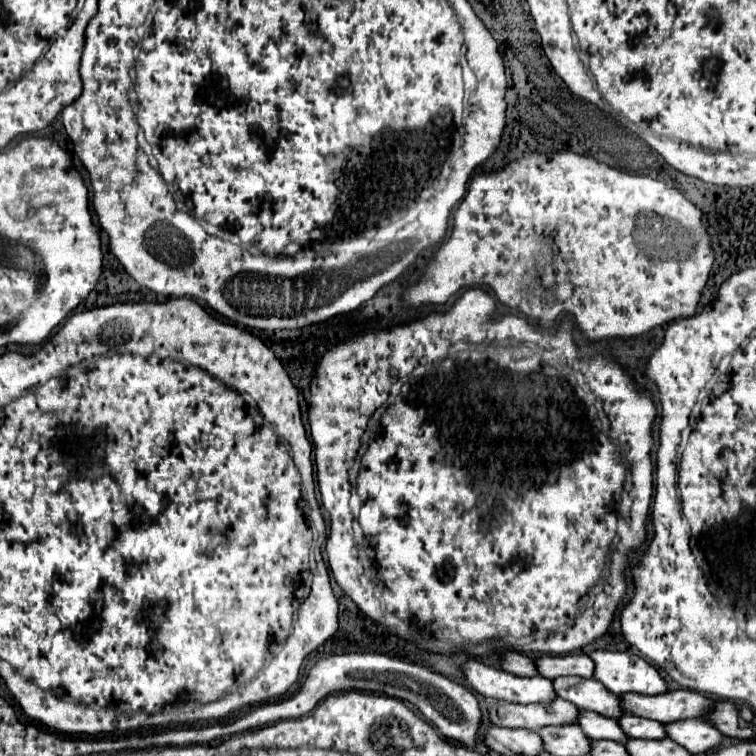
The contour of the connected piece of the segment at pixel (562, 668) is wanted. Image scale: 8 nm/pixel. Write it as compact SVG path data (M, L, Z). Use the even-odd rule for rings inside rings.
M566 654L566 656L540 656L536 658L540 676L554 680L556 676L582 676L594 674L594 662L588 654Z

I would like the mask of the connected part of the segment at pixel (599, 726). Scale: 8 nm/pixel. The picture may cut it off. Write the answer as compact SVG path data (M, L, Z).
M580 710L578 716L578 724L582 726L582 730L592 738L592 740L616 740L620 744L626 744L630 738L624 736L624 730L620 728L620 724L612 718L600 716L596 712L588 712L588 710Z

